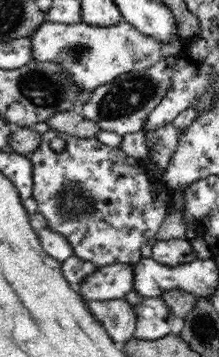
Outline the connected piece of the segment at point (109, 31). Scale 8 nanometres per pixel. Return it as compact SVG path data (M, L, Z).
M123 20L108 26L88 25L86 22L74 25L44 22L31 33L29 40L33 61L60 62L82 88L92 92L123 73L148 69L163 58L158 41Z

